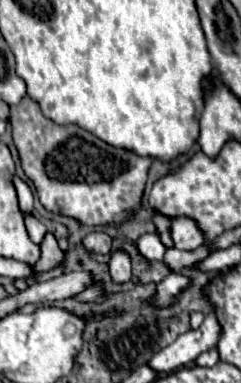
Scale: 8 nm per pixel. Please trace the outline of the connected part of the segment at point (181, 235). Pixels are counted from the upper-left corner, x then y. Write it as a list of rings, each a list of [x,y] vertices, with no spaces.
[[[188,218],[172,220],[172,240],[178,250],[196,250],[204,244],[204,234],[200,234],[196,222]]]

